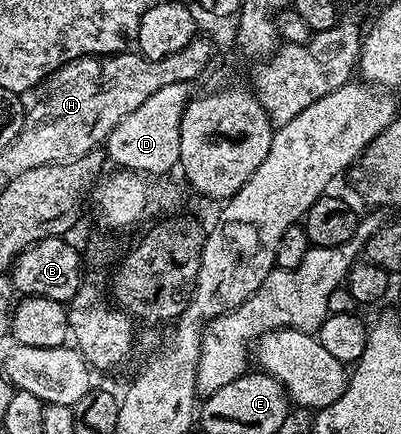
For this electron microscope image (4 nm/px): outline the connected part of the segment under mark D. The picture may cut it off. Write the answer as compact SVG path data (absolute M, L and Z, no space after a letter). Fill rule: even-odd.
M189 82L170 83L162 91L154 91L142 107L130 111L114 131L110 131L106 142L106 157L113 166L124 171L145 175L168 175L180 163L180 124L182 114L190 100Z

